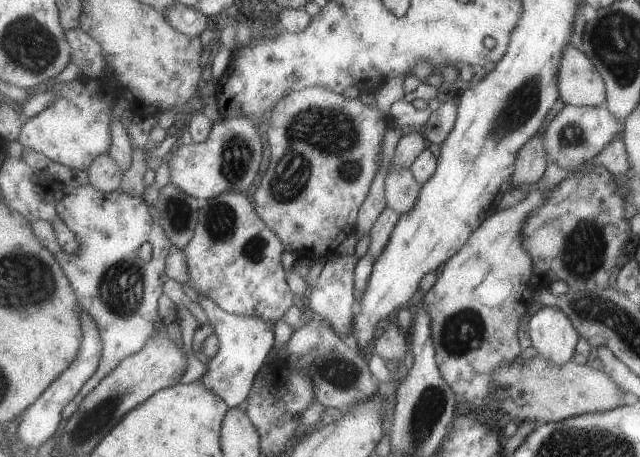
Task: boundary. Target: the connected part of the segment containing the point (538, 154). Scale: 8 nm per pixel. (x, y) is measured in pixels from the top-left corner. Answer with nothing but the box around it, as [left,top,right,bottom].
[514,136,550,188]

